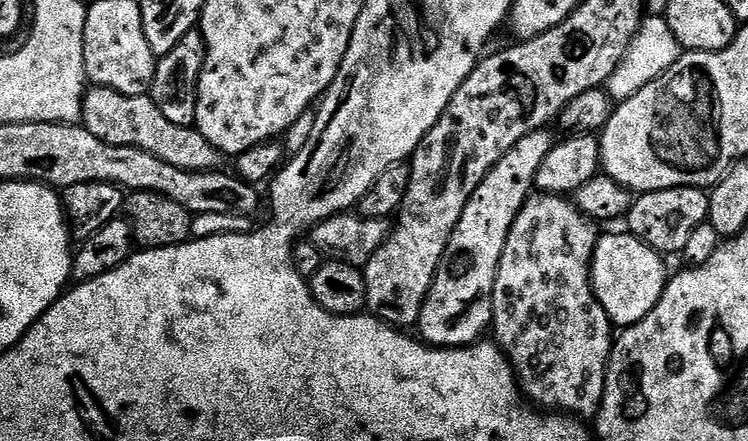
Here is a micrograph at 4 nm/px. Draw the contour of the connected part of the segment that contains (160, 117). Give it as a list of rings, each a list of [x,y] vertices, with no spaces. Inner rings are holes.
[[[89,87],[80,103],[80,120],[94,138],[102,138],[102,142],[110,146],[134,146],[146,150],[146,154],[154,154],[154,158],[162,158],[162,162],[170,162],[170,166],[191,172],[210,172],[221,167],[220,151],[210,146],[195,126],[187,128],[171,124],[166,114],[158,110],[151,95],[123,96],[109,88]]]

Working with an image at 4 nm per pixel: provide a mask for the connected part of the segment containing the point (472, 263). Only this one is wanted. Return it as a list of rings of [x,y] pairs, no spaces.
[[[548,130],[532,132],[523,136],[501,160],[482,178],[482,182],[474,190],[474,194],[466,202],[462,214],[458,218],[458,226],[450,234],[450,242],[442,254],[442,262],[432,279],[428,296],[420,311],[418,336],[423,343],[433,348],[465,348],[467,344],[477,343],[484,331],[489,331],[492,322],[492,284],[496,281],[496,271],[500,269],[502,250],[506,246],[506,238],[510,234],[510,226],[514,226],[514,218],[522,210],[522,206],[533,195],[536,188],[538,166],[542,166],[542,158],[550,154],[554,137]]]

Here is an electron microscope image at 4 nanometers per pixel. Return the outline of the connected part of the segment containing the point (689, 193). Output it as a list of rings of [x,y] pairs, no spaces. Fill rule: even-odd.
[[[671,188],[641,192],[628,207],[627,231],[661,254],[683,253],[690,234],[708,219],[709,193],[702,188]]]

